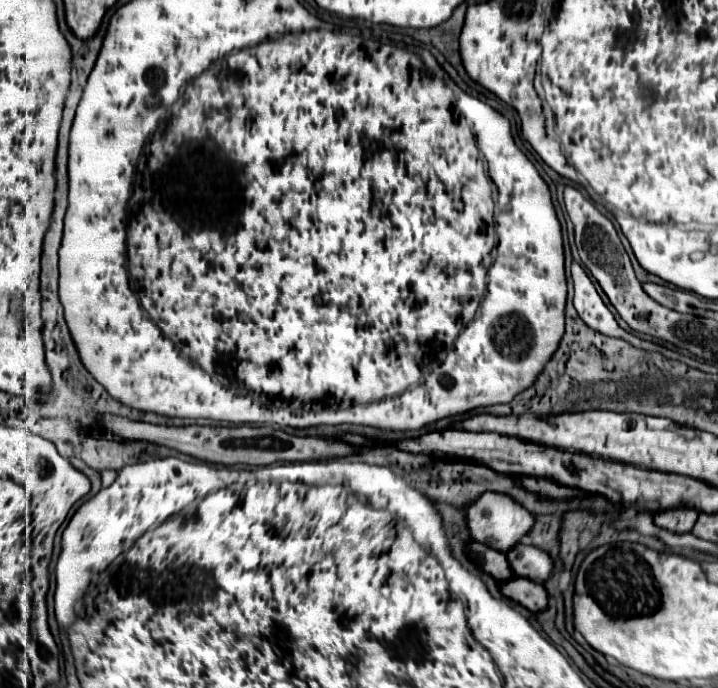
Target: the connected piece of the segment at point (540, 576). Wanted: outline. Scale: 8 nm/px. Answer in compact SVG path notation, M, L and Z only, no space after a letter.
M519 544L519 550L513 550L507 554L507 560L511 562L511 568L515 570L515 576L527 578L527 580L539 580L547 582L553 574L553 560L547 552Z

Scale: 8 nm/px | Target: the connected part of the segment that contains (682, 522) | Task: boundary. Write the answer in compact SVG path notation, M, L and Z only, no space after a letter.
M665 510L663 514L655 514L653 522L659 528L665 528L675 534L687 534L693 530L699 514L691 514L691 510Z

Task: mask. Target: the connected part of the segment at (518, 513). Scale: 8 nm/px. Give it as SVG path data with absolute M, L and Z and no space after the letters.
M483 494L483 498L479 498L479 502L475 502L475 506L471 506L471 510L465 510L465 514L467 514L467 522L469 522L473 540L477 540L497 552L503 552L503 554L513 550L531 532L531 528L535 524L533 514L529 514L517 502L511 502L511 498L503 498L503 494Z

